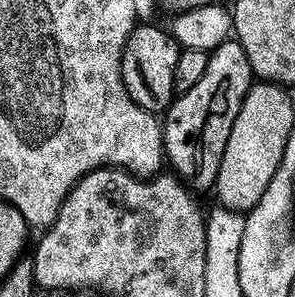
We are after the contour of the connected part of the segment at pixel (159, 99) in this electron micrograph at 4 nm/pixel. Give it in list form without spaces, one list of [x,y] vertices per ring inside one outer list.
[[[137,23],[128,36],[122,54],[122,78],[130,98],[134,98],[134,102],[138,102],[138,106],[142,106],[147,112],[153,114],[163,113],[168,105],[172,103],[174,99],[174,66],[178,62],[180,50],[181,47],[177,44],[176,38],[171,31],[164,29],[163,32],[156,24]]]

